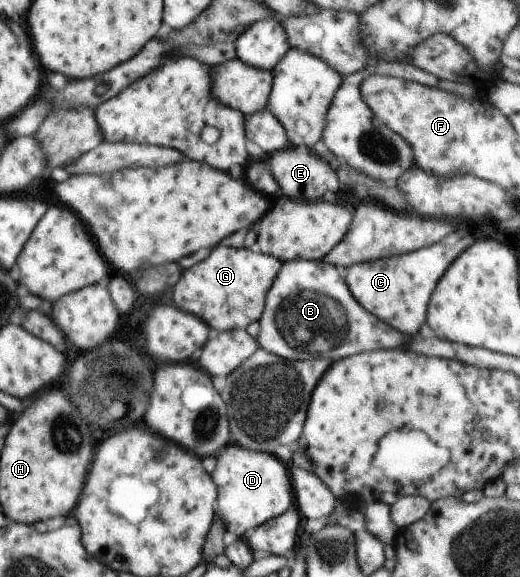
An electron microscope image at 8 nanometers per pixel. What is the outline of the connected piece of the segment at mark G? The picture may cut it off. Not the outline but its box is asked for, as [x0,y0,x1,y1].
[173,246,281,333]

